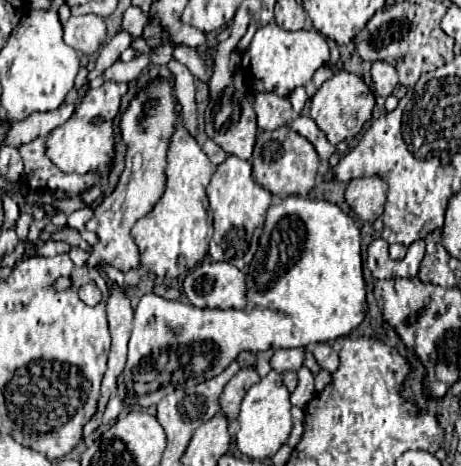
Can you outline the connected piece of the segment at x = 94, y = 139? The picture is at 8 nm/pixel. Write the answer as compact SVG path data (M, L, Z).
M103 83L97 89L89 89L81 103L75 107L75 113L59 127L55 127L47 135L45 155L63 171L63 173L97 173L99 177L107 177L109 169L115 161L115 145L113 145L113 121L119 113L121 97L127 91L127 85L121 83Z

